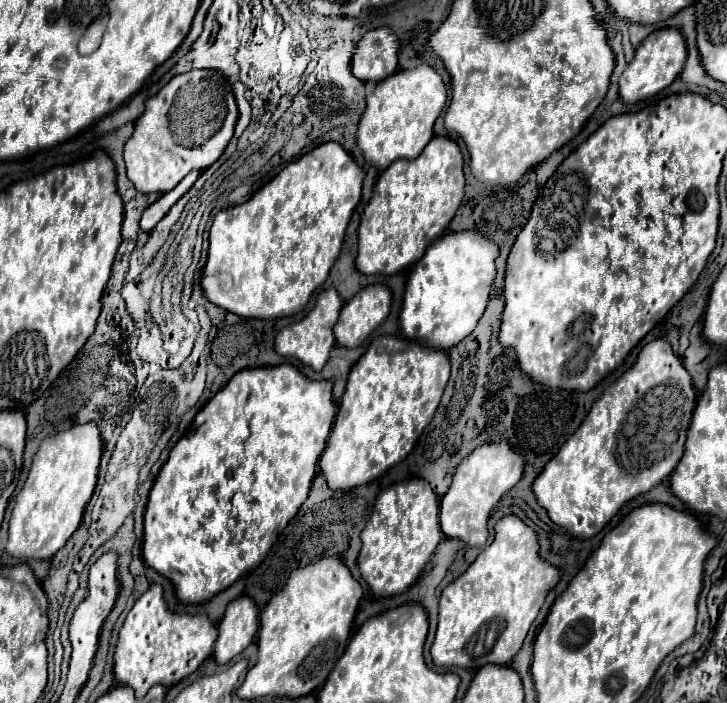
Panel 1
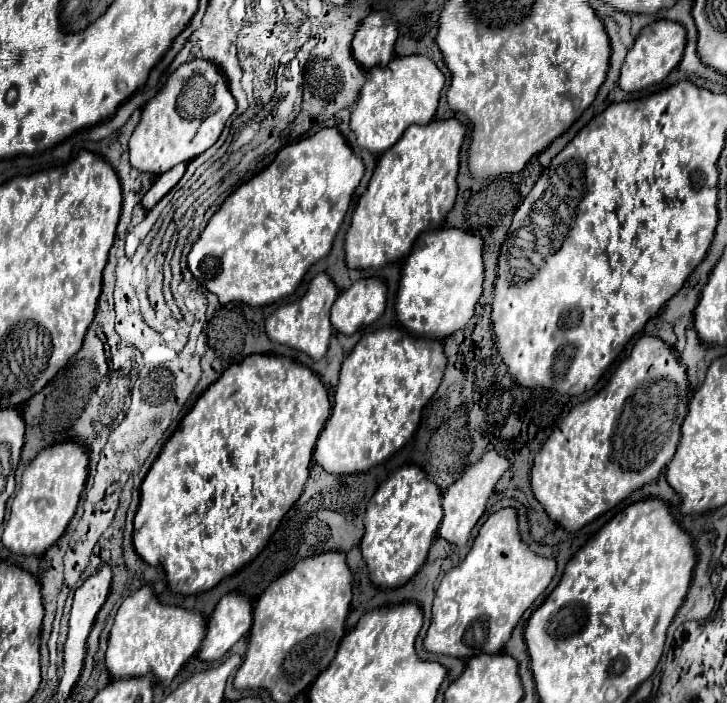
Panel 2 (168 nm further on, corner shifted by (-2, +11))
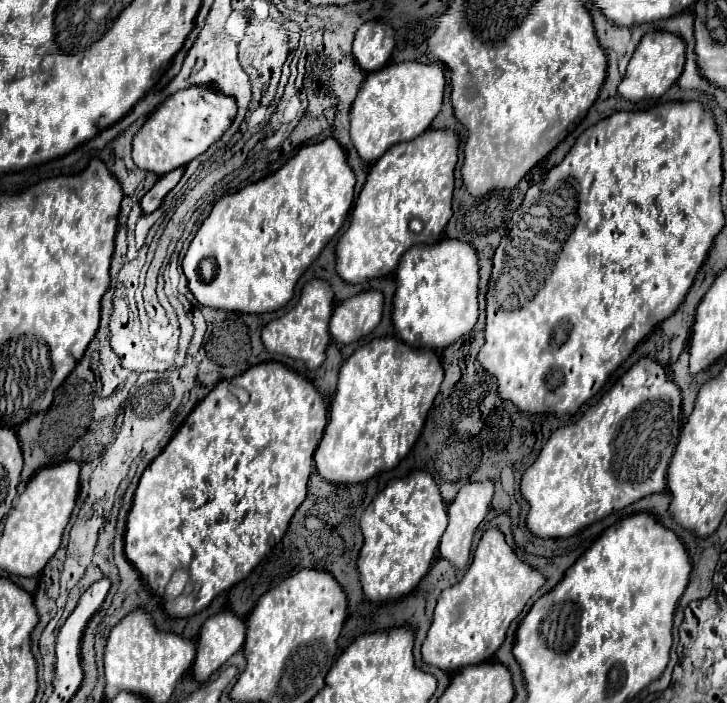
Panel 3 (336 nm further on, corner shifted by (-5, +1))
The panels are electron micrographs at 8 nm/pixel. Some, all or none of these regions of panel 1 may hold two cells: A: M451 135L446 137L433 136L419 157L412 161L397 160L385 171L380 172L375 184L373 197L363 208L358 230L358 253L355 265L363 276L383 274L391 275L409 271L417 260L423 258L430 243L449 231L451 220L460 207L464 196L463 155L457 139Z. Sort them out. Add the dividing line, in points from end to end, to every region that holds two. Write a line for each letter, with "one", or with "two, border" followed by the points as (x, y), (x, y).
A: one

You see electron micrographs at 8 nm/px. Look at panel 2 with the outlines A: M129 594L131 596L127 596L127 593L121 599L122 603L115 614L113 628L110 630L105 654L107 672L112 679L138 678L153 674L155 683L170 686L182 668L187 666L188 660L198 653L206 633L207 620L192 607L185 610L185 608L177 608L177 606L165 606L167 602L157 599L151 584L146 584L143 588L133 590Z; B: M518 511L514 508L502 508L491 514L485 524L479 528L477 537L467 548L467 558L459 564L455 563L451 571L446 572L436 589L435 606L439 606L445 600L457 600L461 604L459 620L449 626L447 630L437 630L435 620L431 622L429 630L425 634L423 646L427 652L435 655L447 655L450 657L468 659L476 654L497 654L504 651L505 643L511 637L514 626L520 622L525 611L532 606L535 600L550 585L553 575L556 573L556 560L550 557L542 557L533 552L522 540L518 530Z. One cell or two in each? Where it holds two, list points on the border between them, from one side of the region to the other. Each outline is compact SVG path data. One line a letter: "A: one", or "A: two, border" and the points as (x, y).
A: one
B: one

